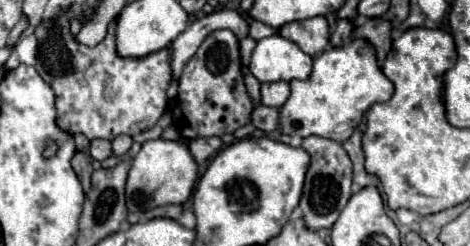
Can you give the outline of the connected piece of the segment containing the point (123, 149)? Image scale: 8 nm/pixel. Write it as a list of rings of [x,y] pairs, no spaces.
[[[117,136],[117,138],[113,140],[113,154],[115,154],[115,156],[127,154],[127,150],[131,148],[131,144],[133,144],[131,136]]]

